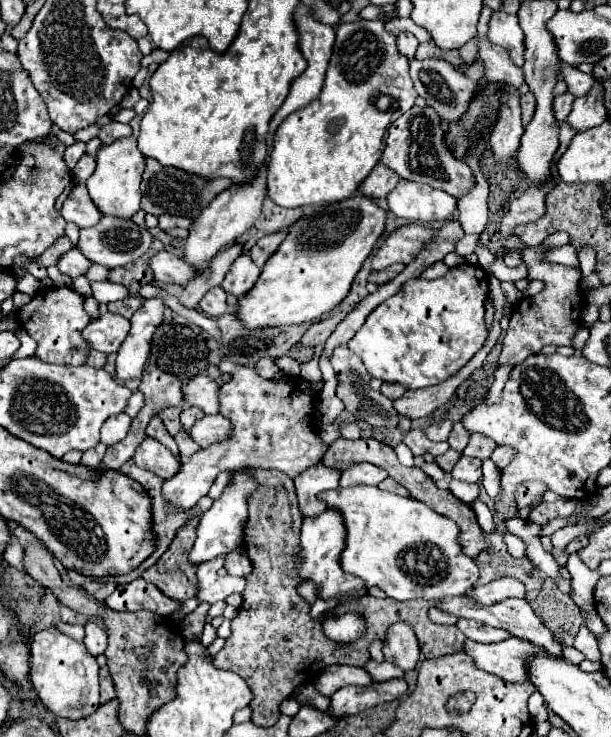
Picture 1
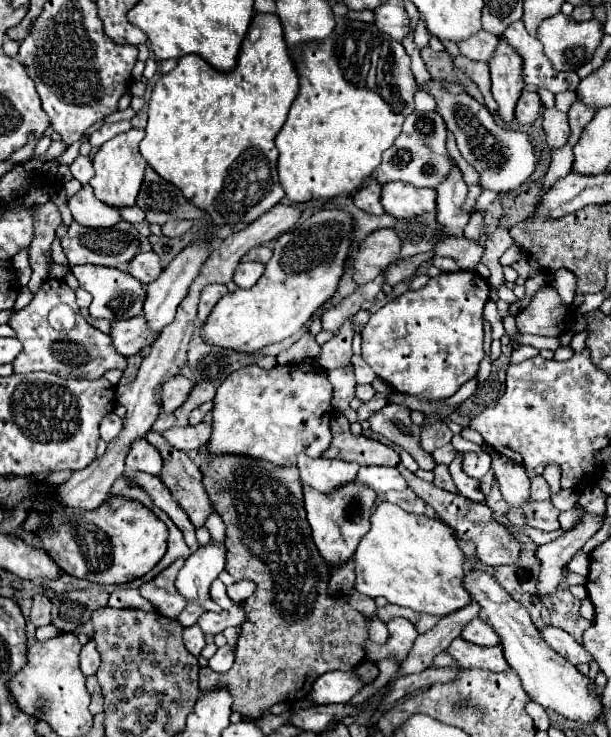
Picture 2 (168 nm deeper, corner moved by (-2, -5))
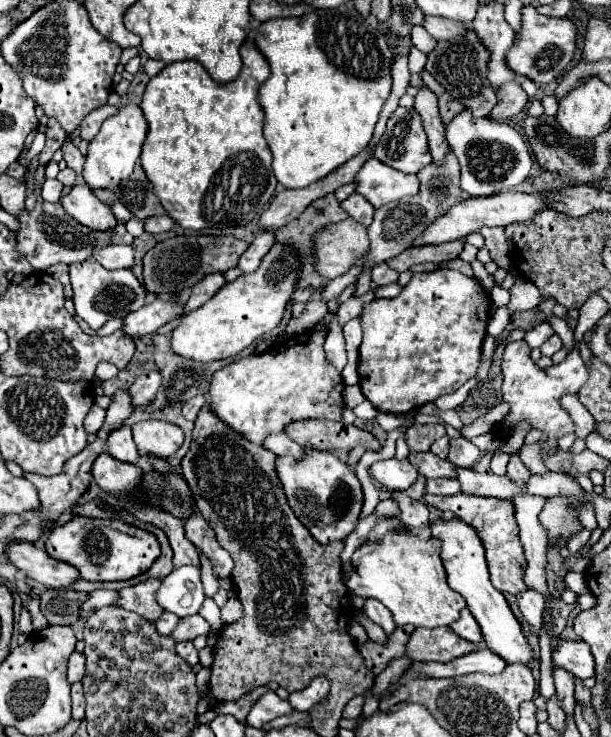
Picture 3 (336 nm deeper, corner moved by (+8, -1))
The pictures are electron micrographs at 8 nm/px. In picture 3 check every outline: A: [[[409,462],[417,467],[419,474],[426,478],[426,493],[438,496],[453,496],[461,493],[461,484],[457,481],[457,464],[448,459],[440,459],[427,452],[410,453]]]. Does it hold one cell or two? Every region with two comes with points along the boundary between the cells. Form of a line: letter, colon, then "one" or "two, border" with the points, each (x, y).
A: two, border (426, 479), (447, 477), (455, 480)

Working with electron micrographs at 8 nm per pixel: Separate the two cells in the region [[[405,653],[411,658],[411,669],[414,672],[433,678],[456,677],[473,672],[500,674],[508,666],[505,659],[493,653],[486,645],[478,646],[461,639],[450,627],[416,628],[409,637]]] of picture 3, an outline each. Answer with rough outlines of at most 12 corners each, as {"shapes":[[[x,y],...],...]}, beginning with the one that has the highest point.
{"shapes":[[[450,627],[416,628],[412,664],[445,663],[477,649]],[[486,645],[445,663],[412,664],[422,676],[500,674],[505,659]]]}

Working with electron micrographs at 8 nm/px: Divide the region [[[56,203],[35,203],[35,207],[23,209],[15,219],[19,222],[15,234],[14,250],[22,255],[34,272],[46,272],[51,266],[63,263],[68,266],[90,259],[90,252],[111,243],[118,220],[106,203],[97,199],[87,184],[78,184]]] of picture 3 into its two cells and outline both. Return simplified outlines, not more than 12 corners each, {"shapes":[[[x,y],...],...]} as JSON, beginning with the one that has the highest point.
{"shapes":[[[87,184],[60,199],[75,221],[92,231],[109,231],[118,220]],[[60,201],[15,219],[14,250],[34,272],[90,259],[114,230],[92,231]]]}

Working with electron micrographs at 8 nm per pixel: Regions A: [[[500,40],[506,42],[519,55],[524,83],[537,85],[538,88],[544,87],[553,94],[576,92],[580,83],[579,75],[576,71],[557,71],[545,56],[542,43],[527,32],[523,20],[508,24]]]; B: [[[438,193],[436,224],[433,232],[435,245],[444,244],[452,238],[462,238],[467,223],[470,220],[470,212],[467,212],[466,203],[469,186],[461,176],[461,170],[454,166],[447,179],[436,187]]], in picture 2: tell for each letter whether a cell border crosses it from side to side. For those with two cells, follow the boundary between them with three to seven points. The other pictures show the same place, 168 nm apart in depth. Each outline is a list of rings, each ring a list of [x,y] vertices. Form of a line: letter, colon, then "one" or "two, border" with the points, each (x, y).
A: one
B: one

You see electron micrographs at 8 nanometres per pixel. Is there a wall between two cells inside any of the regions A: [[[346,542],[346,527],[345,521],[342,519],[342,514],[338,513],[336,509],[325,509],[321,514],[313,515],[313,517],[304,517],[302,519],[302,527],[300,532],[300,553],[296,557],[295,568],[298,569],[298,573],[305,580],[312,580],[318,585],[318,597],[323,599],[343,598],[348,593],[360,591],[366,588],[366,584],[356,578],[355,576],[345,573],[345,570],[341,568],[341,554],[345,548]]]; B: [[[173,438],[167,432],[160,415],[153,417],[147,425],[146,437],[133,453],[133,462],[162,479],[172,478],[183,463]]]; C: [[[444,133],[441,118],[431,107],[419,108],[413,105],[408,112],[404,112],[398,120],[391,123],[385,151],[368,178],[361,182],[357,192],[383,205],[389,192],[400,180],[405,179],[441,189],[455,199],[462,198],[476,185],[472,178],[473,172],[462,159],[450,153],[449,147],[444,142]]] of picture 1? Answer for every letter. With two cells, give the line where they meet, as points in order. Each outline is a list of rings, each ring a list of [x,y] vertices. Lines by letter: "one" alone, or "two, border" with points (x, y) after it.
A: one
B: two, border (146, 437), (158, 440), (178, 458)
C: two, border (377, 163), (382, 163), (389, 167), (402, 178)

